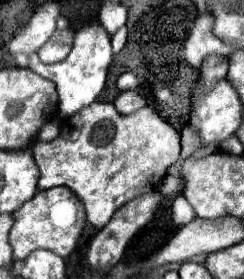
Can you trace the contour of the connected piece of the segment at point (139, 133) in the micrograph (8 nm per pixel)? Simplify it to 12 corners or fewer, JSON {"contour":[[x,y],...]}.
{"contour":[[96,102],[36,140],[38,188],[102,228],[156,190],[180,134],[150,106]]}

